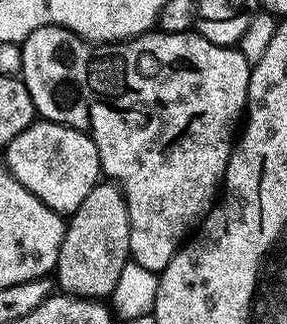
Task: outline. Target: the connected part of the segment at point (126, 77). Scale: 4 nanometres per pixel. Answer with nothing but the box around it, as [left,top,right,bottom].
[20,24,252,273]

